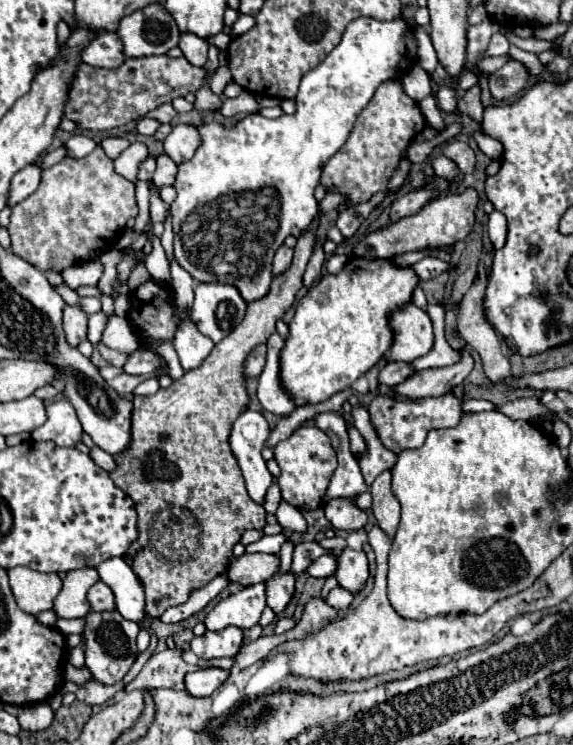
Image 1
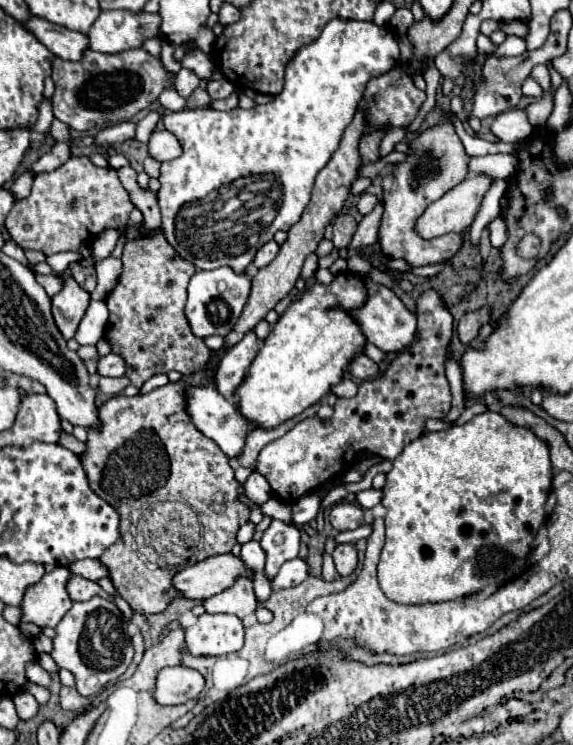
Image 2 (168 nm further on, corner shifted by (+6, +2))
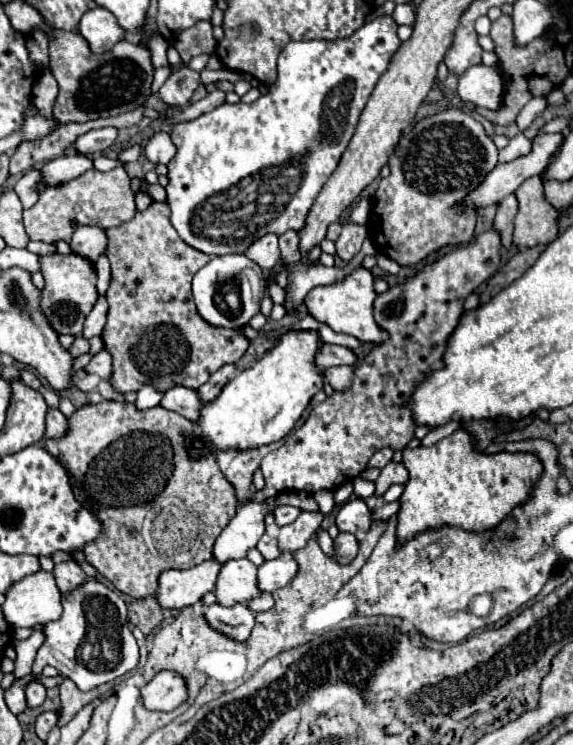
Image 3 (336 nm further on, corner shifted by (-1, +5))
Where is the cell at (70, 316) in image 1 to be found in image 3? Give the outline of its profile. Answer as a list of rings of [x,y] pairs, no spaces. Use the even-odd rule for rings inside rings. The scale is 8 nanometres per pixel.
[[[53,254],[53,256],[41,256],[41,272],[45,276],[41,306],[51,326],[55,326],[59,334],[73,334],[73,336],[81,334],[83,320],[91,312],[97,300],[93,264],[87,258],[81,258],[77,254],[69,254],[69,256]]]

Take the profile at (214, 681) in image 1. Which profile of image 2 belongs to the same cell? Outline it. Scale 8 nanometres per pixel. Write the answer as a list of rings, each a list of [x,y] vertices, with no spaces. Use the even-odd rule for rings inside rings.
[[[166,667],[156,677],[152,691],[154,701],[160,705],[180,705],[194,699],[204,689],[204,677],[188,667]]]

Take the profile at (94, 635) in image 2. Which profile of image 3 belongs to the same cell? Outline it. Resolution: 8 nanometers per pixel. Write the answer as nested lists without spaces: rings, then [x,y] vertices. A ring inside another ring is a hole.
[[[87,580],[79,590],[71,590],[67,594],[63,594],[63,614],[61,614],[59,620],[53,620],[53,622],[45,624],[45,636],[47,636],[47,640],[37,650],[37,654],[41,650],[51,652],[47,664],[57,668],[69,680],[73,680],[77,684],[77,688],[83,690],[83,692],[95,690],[95,688],[127,674],[139,662],[139,646],[137,646],[135,636],[131,634],[131,628],[129,628],[127,606],[113,590],[109,590],[99,580]]]

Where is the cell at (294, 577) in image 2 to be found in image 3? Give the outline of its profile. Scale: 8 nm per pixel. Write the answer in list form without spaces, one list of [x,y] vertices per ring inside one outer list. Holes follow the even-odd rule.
[[[279,556],[275,560],[259,566],[259,588],[265,592],[275,592],[287,586],[299,572],[299,564],[293,556]]]

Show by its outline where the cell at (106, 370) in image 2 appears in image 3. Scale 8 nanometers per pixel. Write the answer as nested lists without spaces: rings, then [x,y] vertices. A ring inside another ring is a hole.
[[[101,350],[99,354],[95,354],[95,356],[91,358],[91,362],[87,364],[85,370],[87,370],[89,374],[101,376],[103,380],[109,380],[111,374],[113,374],[113,358],[111,358],[111,354],[109,354],[107,350]]]

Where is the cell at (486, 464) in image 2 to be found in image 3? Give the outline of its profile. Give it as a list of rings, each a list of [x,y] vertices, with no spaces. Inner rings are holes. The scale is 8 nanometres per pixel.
[[[459,428],[459,430],[453,432],[449,438],[441,440],[441,442],[429,446],[429,448],[425,448],[425,446],[421,446],[421,448],[405,448],[405,452],[403,452],[403,462],[405,462],[405,468],[409,470],[409,482],[405,484],[405,490],[403,490],[401,498],[399,498],[399,504],[401,504],[401,508],[399,508],[399,512],[397,512],[397,544],[399,544],[399,546],[405,544],[405,542],[409,542],[409,540],[413,540],[417,534],[423,534],[425,530],[437,530],[437,528],[445,528],[445,526],[459,526],[459,528],[463,528],[465,532],[479,532],[479,534],[481,534],[481,532],[493,532],[505,518],[511,516],[511,512],[513,512],[517,506],[523,506],[523,504],[531,498],[533,488],[535,488],[537,480],[539,480],[541,474],[543,474],[543,462],[541,462],[541,458],[539,458],[535,452],[495,452],[495,454],[485,454],[485,452],[477,450],[475,436],[473,436],[471,432],[467,432],[465,428]]]

